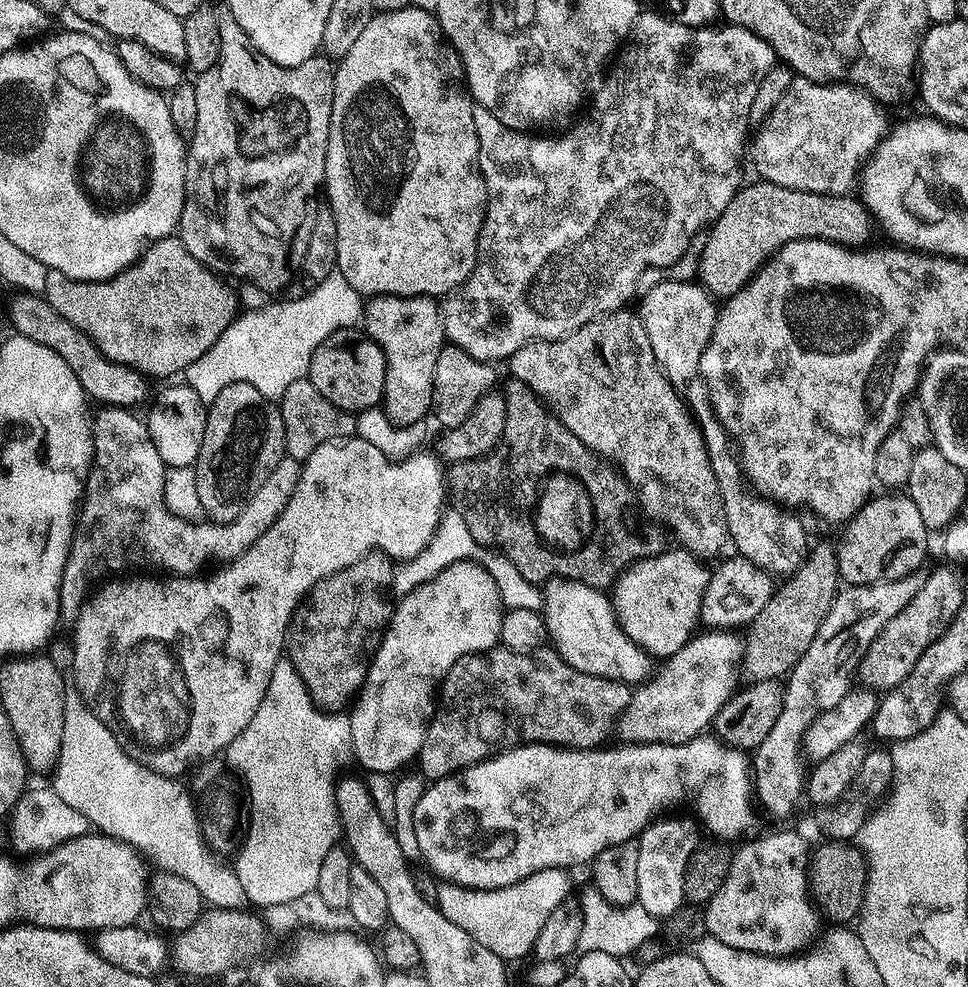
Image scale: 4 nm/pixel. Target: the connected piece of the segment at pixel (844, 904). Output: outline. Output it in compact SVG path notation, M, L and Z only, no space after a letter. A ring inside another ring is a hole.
M824 842L820 849L811 853L808 861L808 895L817 913L828 920L833 920L833 925L848 926L859 917L860 907L864 901L864 886L868 880L868 868L863 856L851 843Z

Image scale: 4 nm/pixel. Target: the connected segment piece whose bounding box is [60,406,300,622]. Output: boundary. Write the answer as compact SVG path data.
M104 406L99 409L100 413L95 413L94 419L91 421L92 426L92 466L89 476L86 481L86 493L82 498L82 509L79 511L76 527L72 533L72 549L68 552L68 562L64 567L64 574L62 576L62 582L60 583L60 610L65 621L75 621L76 616L80 613L80 608L83 606L85 600L88 599L90 593L93 591L94 585L97 582L103 581L104 575L107 572L116 572L112 574L120 574L123 568L136 568L132 570L156 570L152 568L161 568L161 573L164 574L196 574L201 571L200 567L203 566L207 560L220 560L219 562L231 562L236 559L240 553L244 552L250 546L254 546L254 542L258 542L258 538L261 534L268 529L273 522L278 518L278 514L282 514L282 510L286 506L286 502L294 494L296 489L296 483L300 477L299 471L293 470L293 472L284 472L285 470L277 470L270 474L270 478L266 478L266 482L262 486L262 490L258 490L258 494L252 500L251 504L248 504L242 510L242 514L238 514L238 518L233 520L231 524L217 524L215 522L193 522L191 520L183 520L178 518L174 514L170 514L170 510L166 506L166 498L164 497L164 474L166 467L162 458L159 457L158 449L154 446L154 442L151 440L151 436L148 433L147 423L143 419L140 420L135 416L135 411L126 408L114 408L111 406Z

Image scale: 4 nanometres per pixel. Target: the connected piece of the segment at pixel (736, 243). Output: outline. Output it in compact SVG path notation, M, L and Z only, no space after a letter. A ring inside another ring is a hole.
M767 182L756 183L758 184L745 183L740 191L734 194L726 210L722 210L720 219L711 225L707 233L709 236L700 248L700 261L696 264L696 272L700 275L698 283L707 290L709 296L727 298L738 294L738 290L742 290L752 281L756 271L771 260L780 247L791 240L833 240L835 244L845 246L864 246L869 243L868 235L871 234L872 228L874 229L874 221L868 209L864 207L863 199L852 194L831 196L803 192Z

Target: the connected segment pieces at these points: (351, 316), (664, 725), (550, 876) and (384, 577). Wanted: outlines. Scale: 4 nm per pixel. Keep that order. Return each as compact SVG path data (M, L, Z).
M333 272L309 288L312 289L297 300L284 300L281 304L256 308L245 316L244 313L237 315L218 342L186 369L186 384L198 393L204 404L212 404L222 386L234 382L246 382L269 398L282 395L291 384L307 377L314 350L330 334L361 323L365 301L339 273Z
M708 630L703 634L705 636L693 635L682 650L667 657L661 663L664 665L639 685L638 703L625 706L618 718L621 741L629 744L686 744L697 739L703 733L700 731L715 721L722 706L737 691L736 672L738 676L744 645L739 635L728 630Z
M547 868L505 888L463 888L460 884L444 882L439 885L441 888L437 890L435 899L440 912L446 914L454 926L462 926L470 938L482 942L486 950L494 950L494 954L505 958L528 956L533 951L546 918L556 907L556 888L563 886L564 876L565 869Z
M373 550L358 562L338 570L325 580L319 580L292 616L286 637L286 656L291 660L294 670L298 670L310 698L321 712L343 713L364 686L364 679L368 677L368 665L374 655L372 632L379 633L387 628L394 611L392 567L392 557L382 551Z

